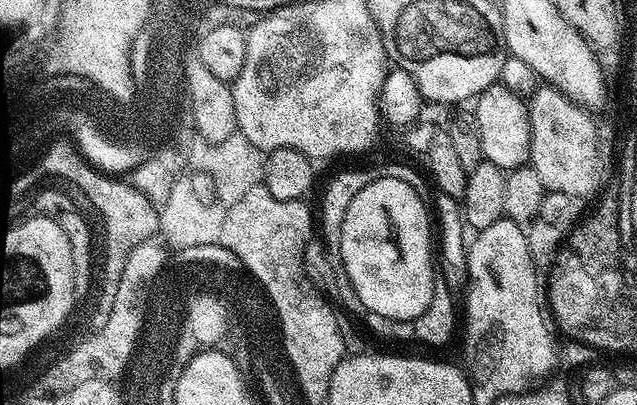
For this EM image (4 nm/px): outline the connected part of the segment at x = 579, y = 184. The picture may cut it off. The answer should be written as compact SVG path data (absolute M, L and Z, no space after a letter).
M549 86L537 88L529 97L528 107L532 130L528 164L540 174L540 182L546 191L574 194L584 202L589 201L589 196L597 197L600 191L596 185L604 175L604 167L595 155L598 145L595 117L590 117L593 115L587 109L569 100L559 88Z

